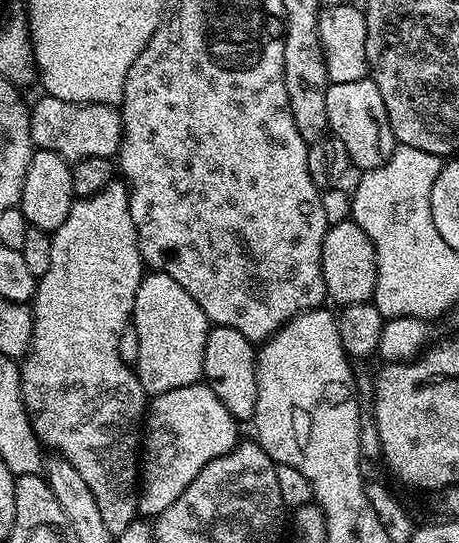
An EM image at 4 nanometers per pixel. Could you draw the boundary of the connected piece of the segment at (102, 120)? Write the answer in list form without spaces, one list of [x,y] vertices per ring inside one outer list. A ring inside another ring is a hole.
[[[46,93],[30,104],[31,142],[40,151],[52,151],[68,161],[85,157],[105,157],[114,160],[119,154],[119,146],[123,140],[123,116],[118,106],[110,103],[70,103],[61,101],[61,97],[53,97]]]

